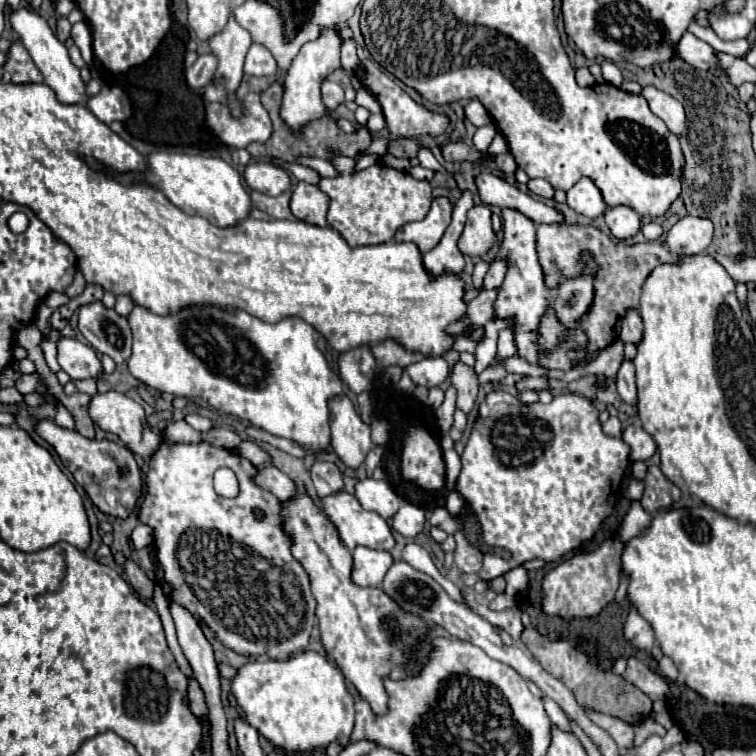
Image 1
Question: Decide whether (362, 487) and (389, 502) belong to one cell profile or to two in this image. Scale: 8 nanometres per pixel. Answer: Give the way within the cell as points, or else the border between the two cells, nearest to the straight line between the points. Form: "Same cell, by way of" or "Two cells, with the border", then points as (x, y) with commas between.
Same cell, by way of (378, 491)

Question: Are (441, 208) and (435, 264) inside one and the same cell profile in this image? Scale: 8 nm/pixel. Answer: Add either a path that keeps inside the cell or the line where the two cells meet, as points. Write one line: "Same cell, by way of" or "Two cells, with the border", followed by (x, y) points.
Two cells, with the border (423, 253), (432, 250), (442, 239), (444, 232), (446, 232), (452, 221), (453, 206)

